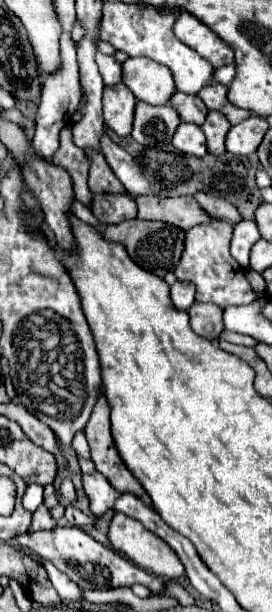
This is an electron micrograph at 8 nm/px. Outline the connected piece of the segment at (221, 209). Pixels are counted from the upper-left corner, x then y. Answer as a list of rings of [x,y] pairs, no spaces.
[[[204,192],[194,194],[194,198],[204,208],[204,212],[208,212],[208,216],[212,216],[216,220],[228,220],[232,224],[236,224],[236,222],[242,220],[240,214],[238,214],[238,210],[228,200],[224,200],[224,198],[214,198],[214,196],[208,196]]]

